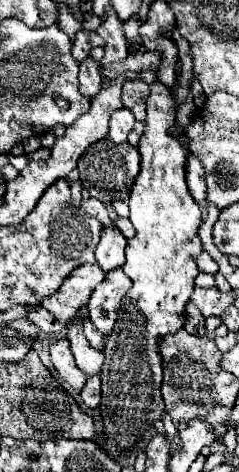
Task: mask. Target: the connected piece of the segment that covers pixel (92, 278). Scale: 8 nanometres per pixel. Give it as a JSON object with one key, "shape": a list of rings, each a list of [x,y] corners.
{"shape":[[[86,263],[82,267],[76,267],[66,281],[62,283],[62,287],[42,299],[42,307],[46,307],[56,321],[66,323],[70,317],[76,315],[80,305],[86,305],[92,291],[96,289],[96,285],[104,279],[104,271],[96,265],[96,263]]]}

